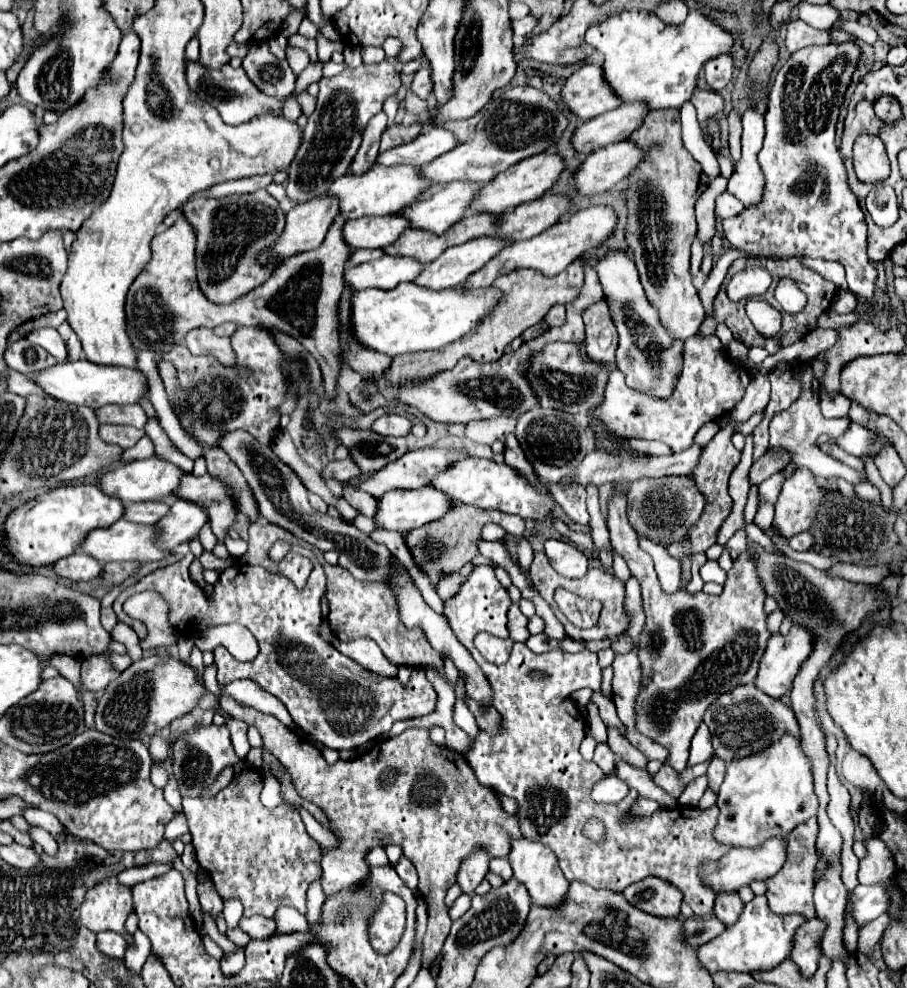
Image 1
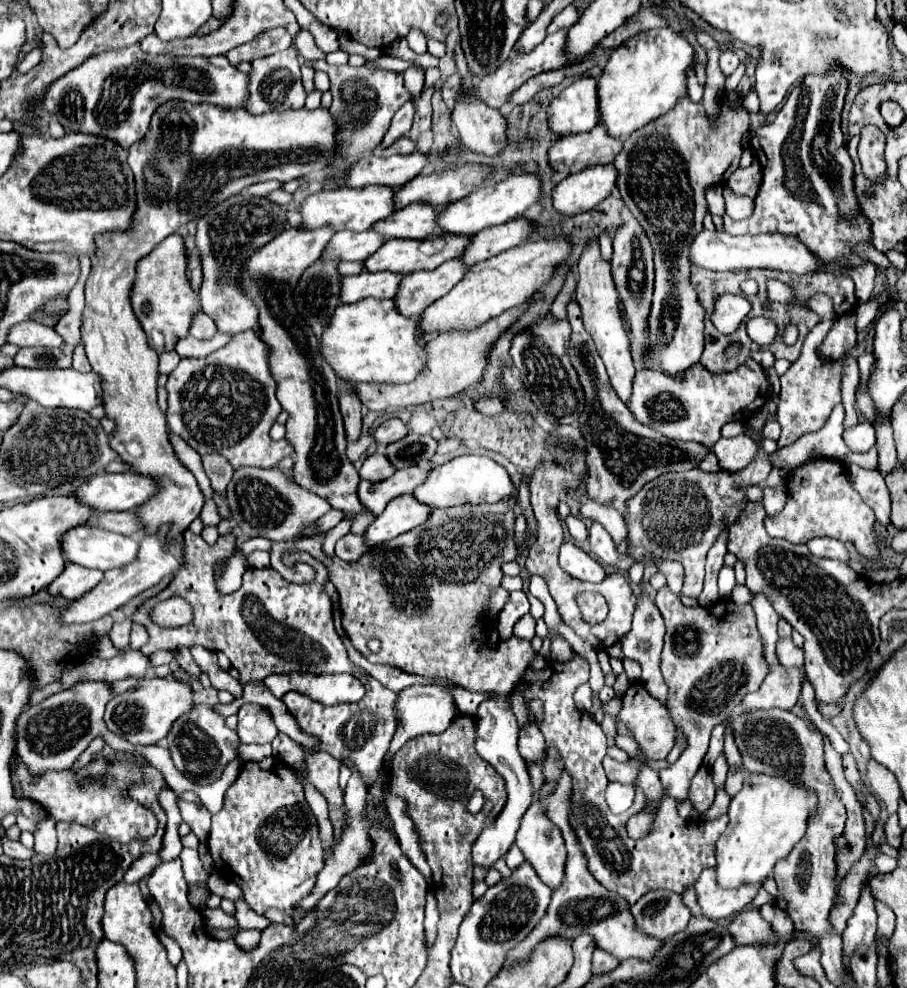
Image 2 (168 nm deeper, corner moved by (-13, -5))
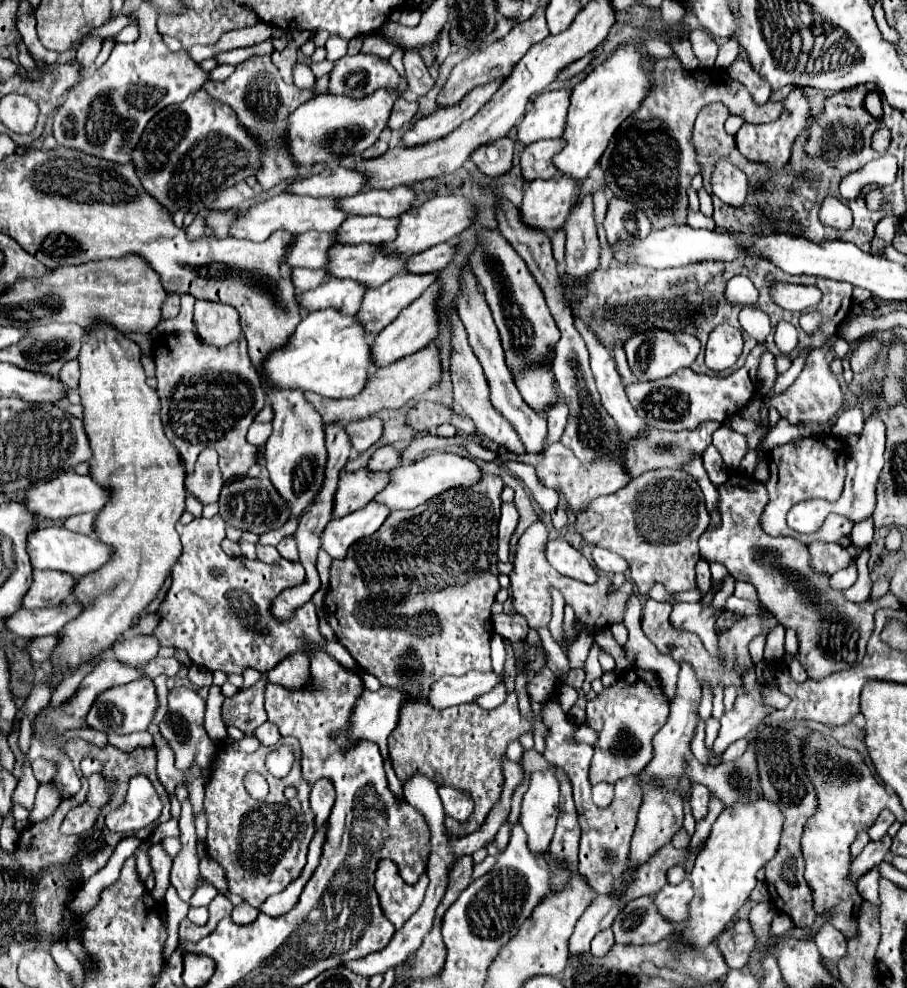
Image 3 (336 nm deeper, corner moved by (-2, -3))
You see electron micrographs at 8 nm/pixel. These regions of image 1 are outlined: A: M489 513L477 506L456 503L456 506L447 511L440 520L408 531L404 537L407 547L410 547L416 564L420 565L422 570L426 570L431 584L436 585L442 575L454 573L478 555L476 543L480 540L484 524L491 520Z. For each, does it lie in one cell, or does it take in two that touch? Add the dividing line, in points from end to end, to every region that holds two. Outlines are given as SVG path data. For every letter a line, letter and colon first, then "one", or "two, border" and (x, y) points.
A: one

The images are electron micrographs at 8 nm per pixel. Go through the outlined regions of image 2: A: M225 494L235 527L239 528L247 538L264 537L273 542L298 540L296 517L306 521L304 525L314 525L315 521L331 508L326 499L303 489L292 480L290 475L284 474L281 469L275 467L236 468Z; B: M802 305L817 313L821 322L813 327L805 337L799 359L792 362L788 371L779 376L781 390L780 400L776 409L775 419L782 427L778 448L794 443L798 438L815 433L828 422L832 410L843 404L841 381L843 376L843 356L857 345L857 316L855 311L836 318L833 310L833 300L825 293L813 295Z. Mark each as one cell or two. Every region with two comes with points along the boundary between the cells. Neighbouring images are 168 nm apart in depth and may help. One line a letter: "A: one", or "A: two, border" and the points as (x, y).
A: one
B: two, border (835, 317), (816, 350), (823, 358), (842, 358)

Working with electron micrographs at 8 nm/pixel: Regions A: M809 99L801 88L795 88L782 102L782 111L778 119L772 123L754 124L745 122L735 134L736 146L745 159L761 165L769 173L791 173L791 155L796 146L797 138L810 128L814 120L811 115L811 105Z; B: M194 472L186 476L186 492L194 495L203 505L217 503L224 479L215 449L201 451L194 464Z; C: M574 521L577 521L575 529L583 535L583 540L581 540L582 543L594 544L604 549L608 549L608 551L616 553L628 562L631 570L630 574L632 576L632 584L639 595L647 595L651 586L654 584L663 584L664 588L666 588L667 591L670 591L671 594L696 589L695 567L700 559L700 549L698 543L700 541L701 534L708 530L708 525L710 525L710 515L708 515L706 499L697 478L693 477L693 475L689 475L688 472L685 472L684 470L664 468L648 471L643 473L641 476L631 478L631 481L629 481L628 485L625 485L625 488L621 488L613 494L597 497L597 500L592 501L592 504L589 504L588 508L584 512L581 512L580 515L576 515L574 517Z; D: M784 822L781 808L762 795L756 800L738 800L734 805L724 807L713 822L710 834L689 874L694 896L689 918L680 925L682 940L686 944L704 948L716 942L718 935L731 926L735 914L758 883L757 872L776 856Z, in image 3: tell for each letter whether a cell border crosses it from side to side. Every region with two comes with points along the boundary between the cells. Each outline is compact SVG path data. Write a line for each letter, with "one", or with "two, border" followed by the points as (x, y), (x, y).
A: one
B: one
C: one
D: one

